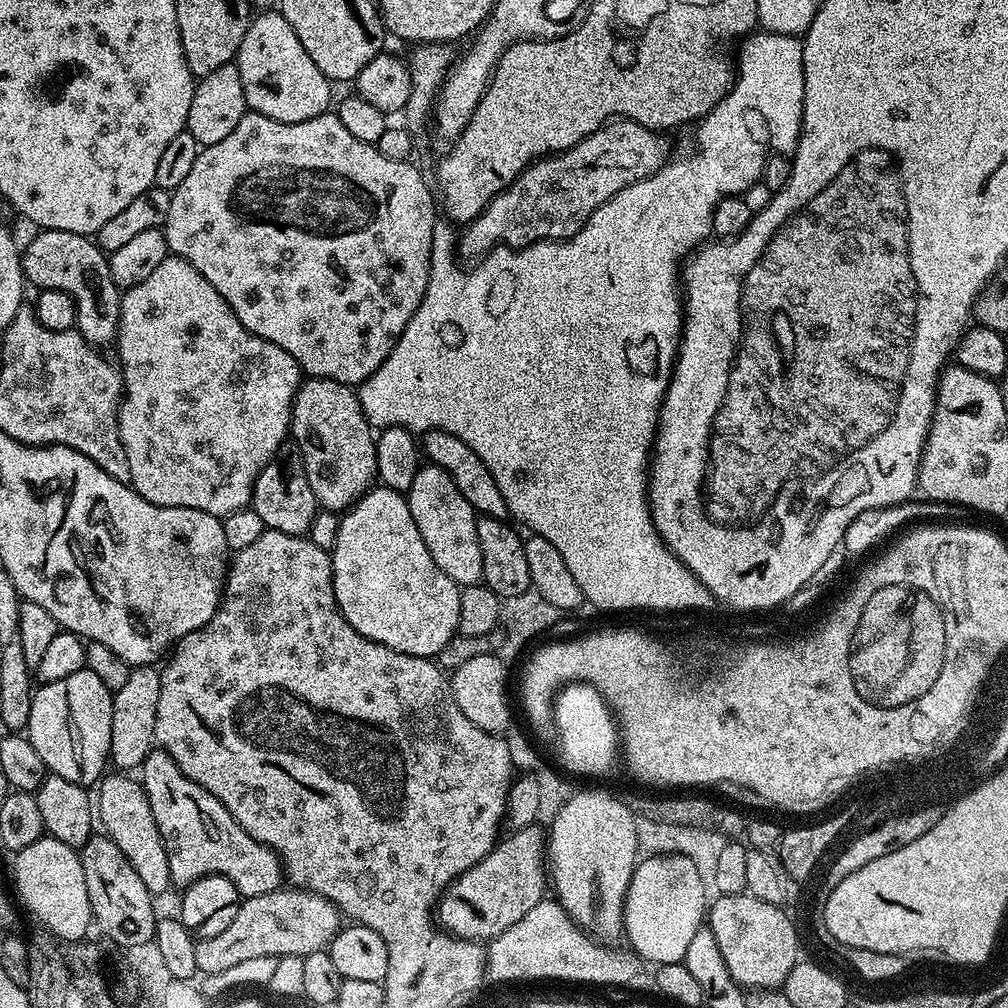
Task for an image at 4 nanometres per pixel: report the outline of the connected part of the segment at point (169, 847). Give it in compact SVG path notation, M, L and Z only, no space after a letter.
M159 750L149 752L142 765L144 793L154 810L154 822L166 850L173 885L187 886L203 876L225 876L234 882L241 897L274 892L282 884L280 857L264 844L259 844L198 782L178 770L178 762Z

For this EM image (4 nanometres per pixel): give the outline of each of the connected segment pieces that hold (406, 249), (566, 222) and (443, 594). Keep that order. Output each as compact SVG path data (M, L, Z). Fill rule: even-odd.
M249 110L245 112L242 122L238 122L238 126L234 126L234 130L222 138L222 142L214 142L214 146L209 148L201 147L182 186L171 189L170 214L166 214L162 229L168 251L190 262L190 266L194 266L194 270L198 270L198 274L202 274L202 278L206 278L206 282L210 282L210 286L214 286L214 290L226 298L230 310L234 310L238 322L242 322L246 330L266 338L266 342L274 342L274 346L282 346L282 350L286 350L286 354L298 362L305 377L330 378L334 382L359 386L371 378L374 370L386 362L390 350L394 350L402 330L406 330L410 318L414 318L430 278L438 204L430 184L428 189L423 174L414 165L407 160L386 158L375 144L358 142L358 138L354 138L354 134L350 134L350 130L346 130L346 126L342 126L340 119L331 111L306 122L287 124Z
M613 118L566 151L535 160L466 225L461 236L459 233L459 255L483 258L501 246L518 249L537 240L569 240L582 230L598 206L609 203L623 188L635 186L668 163L670 153L664 136L633 120Z
M383 486L369 488L363 498L340 516L338 538L330 555L336 605L342 618L346 618L358 634L395 652L425 658L435 658L442 646L457 635L460 588L446 578L446 574L438 570L438 562L430 558L426 542L422 542L422 534L418 534L418 526L414 526L414 514L410 514L405 493Z

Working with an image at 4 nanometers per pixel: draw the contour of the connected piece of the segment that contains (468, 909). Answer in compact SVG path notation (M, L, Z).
M540 826L518 828L444 889L438 901L438 924L462 940L491 942L518 918L526 918L546 892L546 832Z

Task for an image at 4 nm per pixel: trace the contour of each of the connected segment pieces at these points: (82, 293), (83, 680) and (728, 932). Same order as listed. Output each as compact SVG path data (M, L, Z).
M40 230L37 236L29 242L28 248L23 249L22 263L24 265L24 278L33 289L43 290L53 288L70 294L70 298L76 307L76 328L86 338L86 342L93 346L100 344L111 345L116 339L116 331L120 325L120 298L121 289L116 287L114 278L110 278L110 266L108 256L95 239L70 234L66 230Z
M88 667L78 670L78 674L69 674L67 678L58 678L58 682L40 684L32 693L30 718L26 735L28 741L38 750L42 762L53 776L66 778L66 782L74 782L92 786L105 775L104 763L110 760L110 722L112 721L112 697L114 693L91 672Z
M741 894L738 896L717 895L715 899L716 901L714 901L713 904L711 901L710 907L707 909L706 926L714 934L714 942L718 944L718 950L722 952L722 962L726 964L726 970L730 972L732 979L735 980L737 984L748 990L755 990L757 988L779 989L781 985L783 985L785 978L790 974L792 967L797 963L794 958L795 946L793 945L792 928L789 927L782 908L775 908L774 906L770 906L770 902L762 902L758 898L754 898L747 894Z

